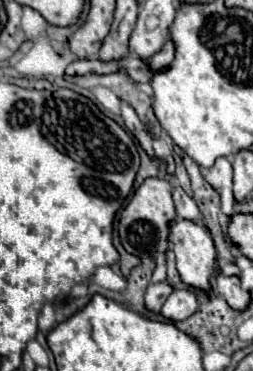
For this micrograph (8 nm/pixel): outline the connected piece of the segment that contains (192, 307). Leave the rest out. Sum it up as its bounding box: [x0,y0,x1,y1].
[162,289,198,321]

